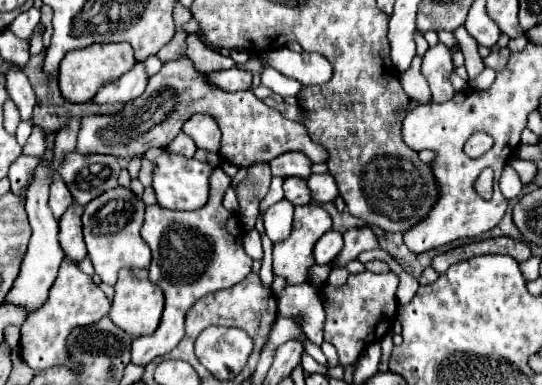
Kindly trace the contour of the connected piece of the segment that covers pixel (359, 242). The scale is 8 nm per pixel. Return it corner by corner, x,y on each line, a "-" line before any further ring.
362,226
362,228
350,228
348,232
344,232
344,250
338,254
336,258
336,266
346,266
350,260
354,260
360,252
366,250
378,250
378,238
372,232
370,226

